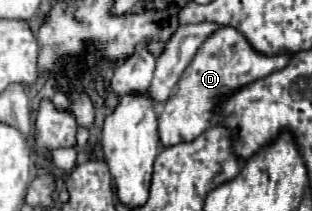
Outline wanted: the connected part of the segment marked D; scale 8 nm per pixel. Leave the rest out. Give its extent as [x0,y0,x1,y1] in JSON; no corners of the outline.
[159,26,291,146]

